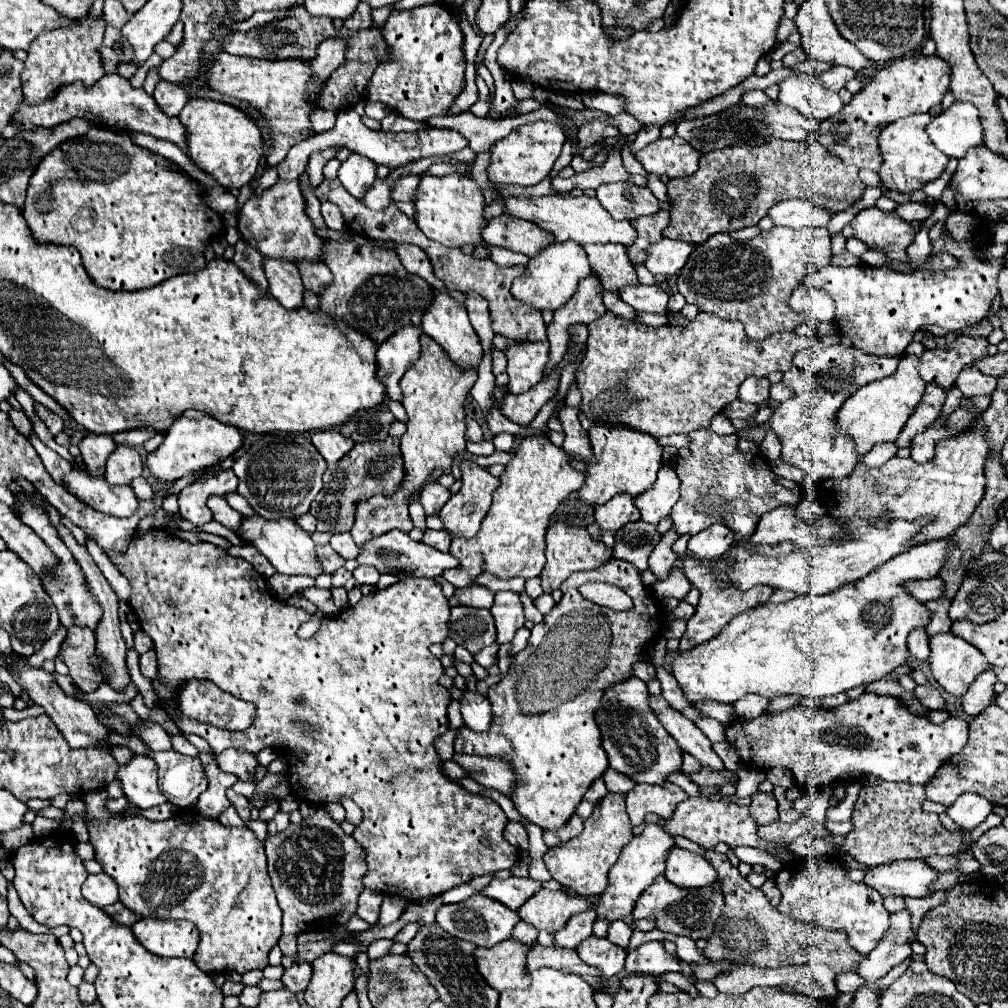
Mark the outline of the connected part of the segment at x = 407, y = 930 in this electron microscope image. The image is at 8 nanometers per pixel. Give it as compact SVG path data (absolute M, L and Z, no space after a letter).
M411 922L411 924L407 924L403 930L401 930L401 934L397 934L395 936L395 940L397 942L403 942L403 944L407 944L417 932L419 932L419 928L421 928L421 924L419 922Z

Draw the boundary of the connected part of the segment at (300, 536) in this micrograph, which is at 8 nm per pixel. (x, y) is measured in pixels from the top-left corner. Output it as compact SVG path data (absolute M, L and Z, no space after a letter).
M253 516L253 518L243 518L243 524L239 528L239 536L243 540L247 540L249 544L253 544L273 566L277 572L283 574L307 574L311 578L317 578L323 568L321 568L321 560L317 558L315 552L315 544L311 540L311 536L299 528L293 520L265 520L261 516Z

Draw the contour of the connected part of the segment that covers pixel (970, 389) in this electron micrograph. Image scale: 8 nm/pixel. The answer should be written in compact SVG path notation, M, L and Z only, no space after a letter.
M965 368L959 374L955 384L967 398L973 398L973 396L991 396L997 380L993 376L987 376L983 372L979 372L979 370Z

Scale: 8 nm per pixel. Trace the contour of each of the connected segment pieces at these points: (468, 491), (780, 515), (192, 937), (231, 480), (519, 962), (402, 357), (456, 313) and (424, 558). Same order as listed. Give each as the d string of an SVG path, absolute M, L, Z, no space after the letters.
M463 460L459 464L459 468L461 468L461 474L463 474L461 490L455 492L445 502L445 506L441 508L439 516L445 522L445 530L449 530L451 536L465 536L465 538L469 538L469 536L477 534L479 524L481 524L481 520L485 518L485 514L487 514L487 510L491 506L491 494L493 494L493 490L499 488L501 482L491 472L487 472L487 468L483 468L483 466L479 466L479 464L471 462L471 460Z
M783 504L771 512L765 512L757 524L757 532L751 538L751 544L781 544L787 540L797 542L799 546L817 544L817 532L813 526L807 526L797 514L795 504Z
M141 918L137 924L133 924L131 930L145 950L161 958L193 958L199 942L197 928L185 920L161 922Z
M219 466L207 468L207 474L179 492L179 514L193 526L203 526L213 520L213 512L207 506L211 496L225 498L237 490L237 476L233 470L221 470Z
M509 938L495 944L493 948L477 948L477 968L487 980L487 984L499 992L509 988L529 988L529 952L531 944L523 944L515 938Z
M403 328L377 348L377 380L387 388L391 400L401 400L399 380L419 356L419 336L417 328Z
M437 292L431 308L425 312L423 316L423 332L429 334L447 354L449 358L461 368L461 370L477 370L481 360L483 360L483 346L481 340L477 336L477 332L473 330L469 316L465 312L463 306L457 306L455 300L451 300L451 296Z
M401 530L385 532L383 536L377 536L377 538L365 542L355 560L359 564L371 564L379 572L389 572L389 574L399 574L399 576L425 576L425 578L435 578L443 570L457 566L457 558L453 558L451 554L439 552L423 542L415 542Z

